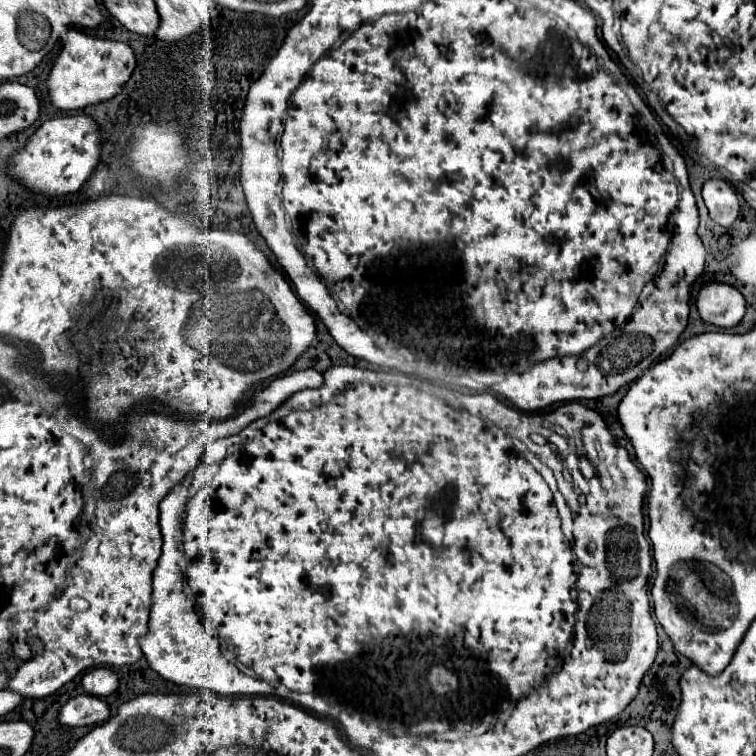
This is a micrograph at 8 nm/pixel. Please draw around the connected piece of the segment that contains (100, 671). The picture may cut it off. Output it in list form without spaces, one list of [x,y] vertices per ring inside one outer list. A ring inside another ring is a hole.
[[[98,666],[94,670],[88,670],[82,676],[82,686],[88,694],[94,696],[108,696],[118,688],[118,674],[112,668],[106,666]]]

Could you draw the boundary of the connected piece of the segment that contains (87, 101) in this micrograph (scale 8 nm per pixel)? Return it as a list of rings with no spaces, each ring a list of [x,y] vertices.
[[[70,30],[66,48],[58,56],[48,76],[50,100],[60,110],[82,110],[86,106],[110,100],[130,80],[134,68],[136,68],[136,54],[128,44],[92,38],[78,30]]]

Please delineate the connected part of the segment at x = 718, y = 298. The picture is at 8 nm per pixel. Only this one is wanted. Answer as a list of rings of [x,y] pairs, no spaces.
[[[720,282],[706,284],[700,290],[696,306],[702,320],[718,328],[738,326],[746,312],[744,296],[734,286],[720,284]]]

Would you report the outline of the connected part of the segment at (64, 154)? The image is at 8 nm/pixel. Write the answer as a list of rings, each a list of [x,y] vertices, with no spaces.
[[[86,114],[46,120],[10,162],[10,176],[24,182],[28,188],[58,196],[76,192],[94,172],[102,154],[100,126]]]

